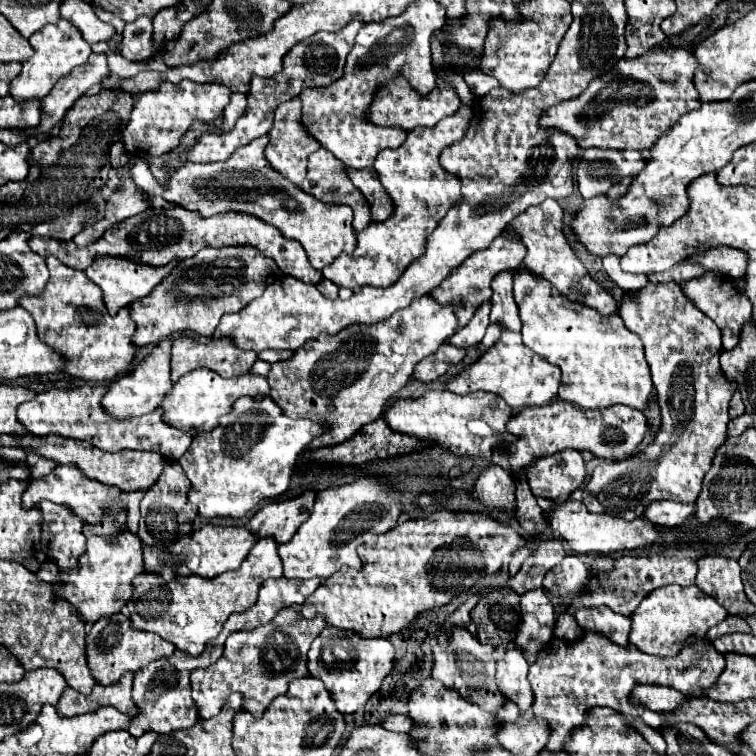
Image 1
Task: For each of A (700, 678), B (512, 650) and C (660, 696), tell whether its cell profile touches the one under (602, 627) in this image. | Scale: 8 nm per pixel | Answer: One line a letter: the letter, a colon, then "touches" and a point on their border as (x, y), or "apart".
A: touches (606, 637)
B: apart
C: apart

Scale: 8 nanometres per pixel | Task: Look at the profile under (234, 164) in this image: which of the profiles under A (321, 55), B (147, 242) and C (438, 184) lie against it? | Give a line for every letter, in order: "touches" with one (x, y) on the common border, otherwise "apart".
A: touches (216, 161)
B: touches (278, 230)
C: touches (343, 252)

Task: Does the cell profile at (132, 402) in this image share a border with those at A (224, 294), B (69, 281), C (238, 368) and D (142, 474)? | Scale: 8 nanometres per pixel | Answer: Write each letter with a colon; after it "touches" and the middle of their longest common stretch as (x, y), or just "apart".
A: touches (163, 339)
B: touches (118, 377)
C: touches (170, 360)
D: apart

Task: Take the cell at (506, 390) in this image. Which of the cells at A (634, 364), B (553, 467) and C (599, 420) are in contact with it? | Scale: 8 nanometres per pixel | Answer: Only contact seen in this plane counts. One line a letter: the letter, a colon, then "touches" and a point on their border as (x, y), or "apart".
A: touches (543, 359)
B: apart
C: touches (536, 406)

